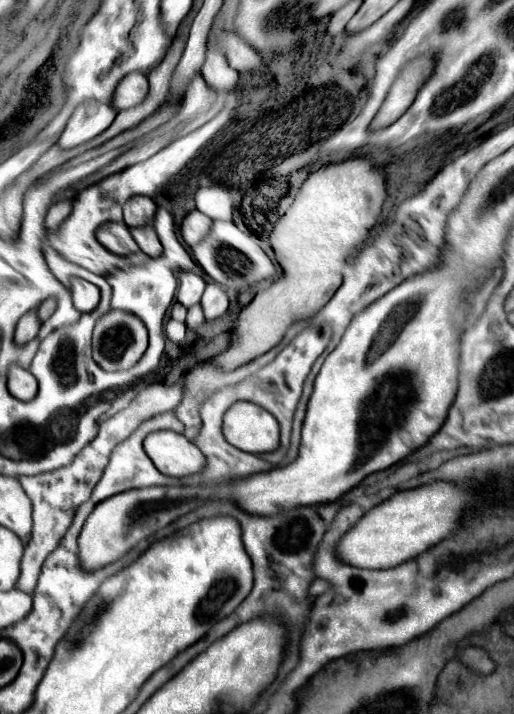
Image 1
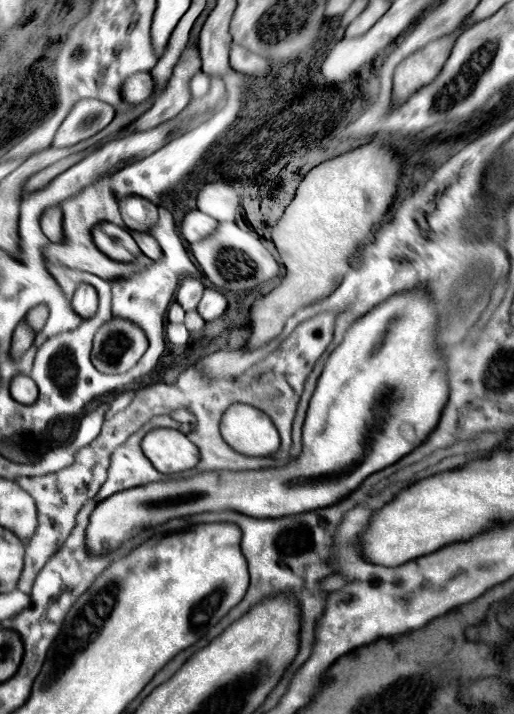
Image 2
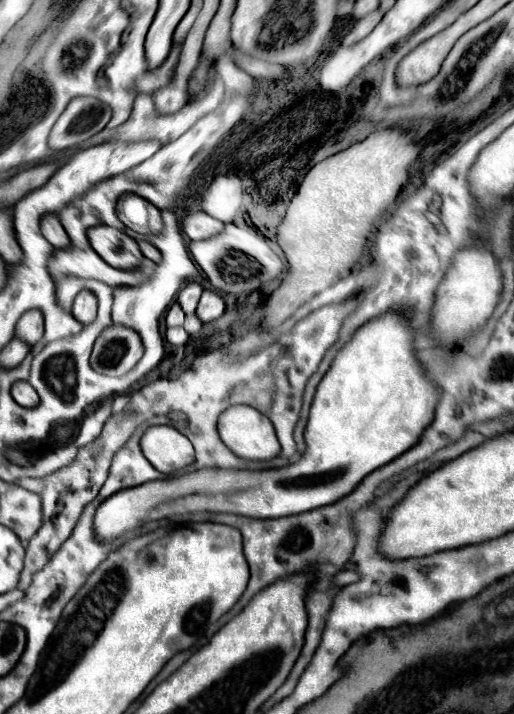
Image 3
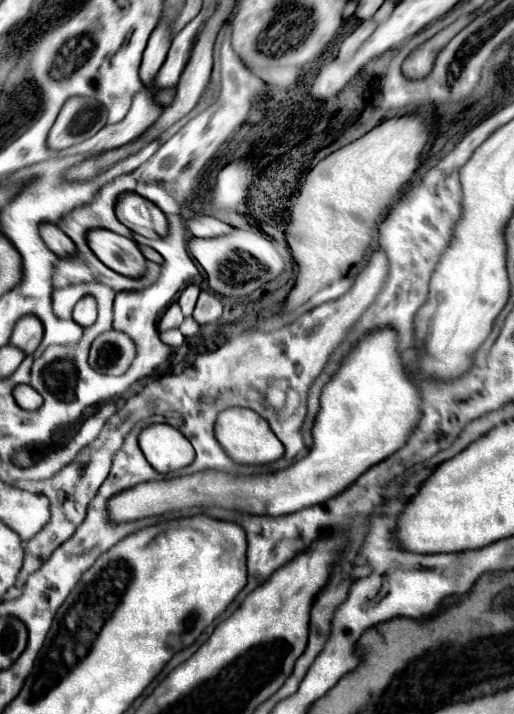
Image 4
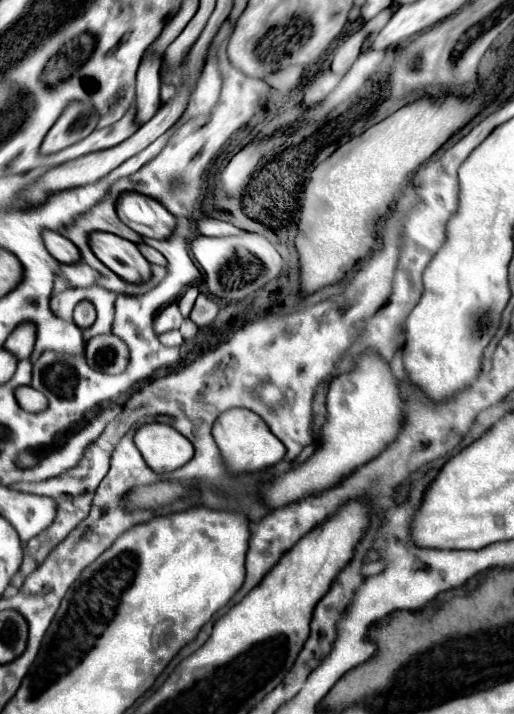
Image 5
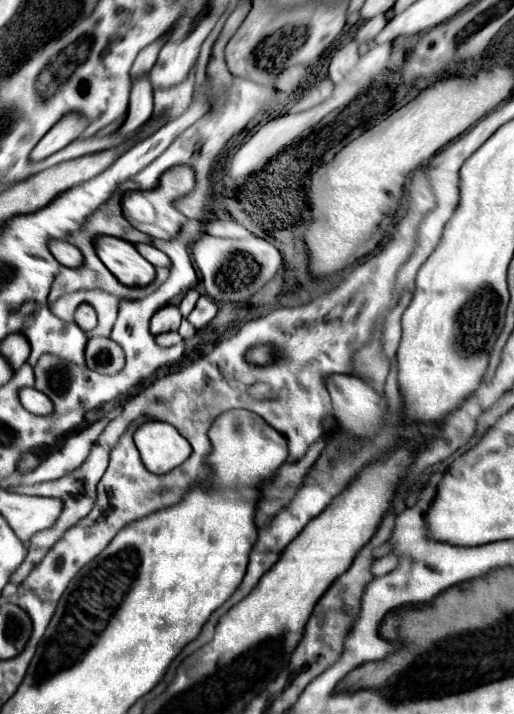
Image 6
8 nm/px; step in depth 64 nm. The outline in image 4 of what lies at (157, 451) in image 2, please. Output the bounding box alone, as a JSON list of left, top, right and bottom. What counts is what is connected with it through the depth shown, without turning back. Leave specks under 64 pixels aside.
[138,424,194,472]

